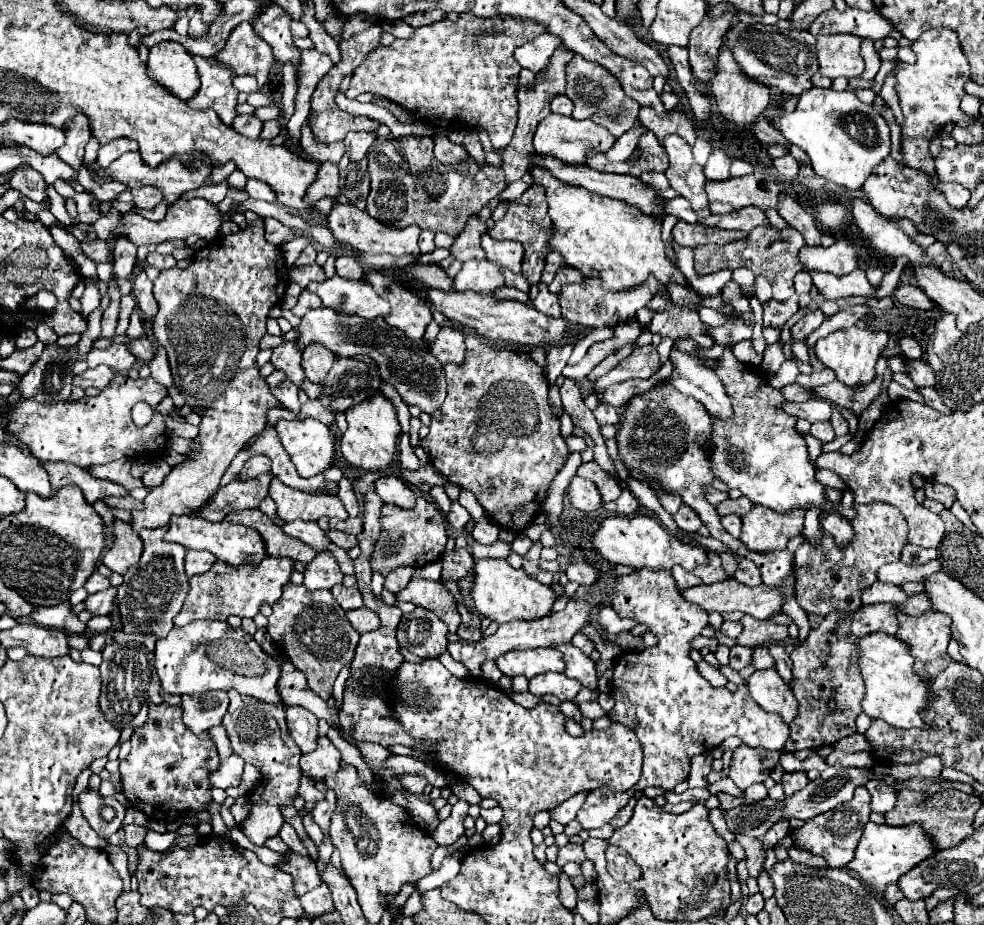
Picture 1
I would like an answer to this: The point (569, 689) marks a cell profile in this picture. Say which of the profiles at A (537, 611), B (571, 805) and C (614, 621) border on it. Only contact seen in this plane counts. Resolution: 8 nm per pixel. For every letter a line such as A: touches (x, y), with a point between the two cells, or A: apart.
A: apart
B: apart
C: apart

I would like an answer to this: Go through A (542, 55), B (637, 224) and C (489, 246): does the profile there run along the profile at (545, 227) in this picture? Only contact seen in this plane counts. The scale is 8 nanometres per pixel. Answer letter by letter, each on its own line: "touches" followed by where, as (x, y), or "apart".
A: apart
B: touches (547, 212)
C: touches (513, 240)

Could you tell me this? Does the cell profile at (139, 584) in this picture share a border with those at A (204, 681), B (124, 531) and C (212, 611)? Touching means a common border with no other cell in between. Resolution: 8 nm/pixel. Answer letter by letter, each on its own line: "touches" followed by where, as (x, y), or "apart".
A: touches (166, 634)
B: touches (141, 553)
C: touches (182, 603)

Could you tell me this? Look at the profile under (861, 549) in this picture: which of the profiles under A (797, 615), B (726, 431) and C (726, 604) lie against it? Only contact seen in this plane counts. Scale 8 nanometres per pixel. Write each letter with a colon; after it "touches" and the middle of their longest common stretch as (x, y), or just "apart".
A: touches (804, 611)
B: touches (834, 537)
C: touches (795, 582)

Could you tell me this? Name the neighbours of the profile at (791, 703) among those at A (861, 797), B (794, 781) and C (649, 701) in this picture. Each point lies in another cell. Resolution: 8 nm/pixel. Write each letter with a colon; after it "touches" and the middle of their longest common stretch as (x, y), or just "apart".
A: apart
B: apart
C: touches (764, 709)

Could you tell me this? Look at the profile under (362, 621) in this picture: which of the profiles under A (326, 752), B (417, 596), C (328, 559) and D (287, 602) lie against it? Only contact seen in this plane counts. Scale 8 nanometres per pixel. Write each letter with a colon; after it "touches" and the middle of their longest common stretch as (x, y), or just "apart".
A: apart
B: apart
C: apart
D: touches (350, 623)

